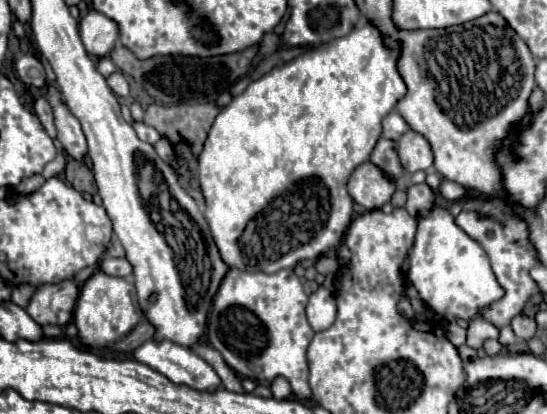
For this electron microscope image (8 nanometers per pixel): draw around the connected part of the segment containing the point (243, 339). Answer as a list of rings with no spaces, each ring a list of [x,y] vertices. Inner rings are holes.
[[[228,270],[208,314],[208,340],[224,356],[226,364],[254,382],[272,382],[276,376],[290,380],[300,398],[310,398],[306,350],[314,336],[306,320],[308,296],[292,270],[274,274]]]

